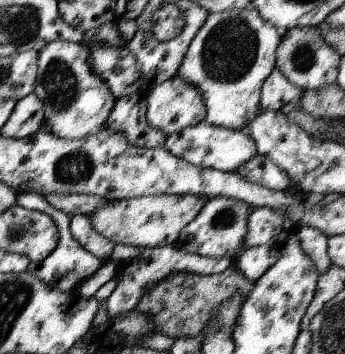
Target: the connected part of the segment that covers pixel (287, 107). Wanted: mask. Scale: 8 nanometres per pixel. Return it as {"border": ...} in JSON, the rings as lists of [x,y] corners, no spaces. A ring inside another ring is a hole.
{"border":[[[274,67],[260,87],[260,109],[289,113],[299,108],[298,103],[302,93],[302,90],[283,77],[279,68]]]}

